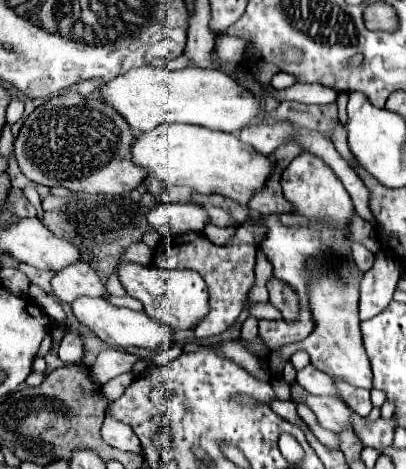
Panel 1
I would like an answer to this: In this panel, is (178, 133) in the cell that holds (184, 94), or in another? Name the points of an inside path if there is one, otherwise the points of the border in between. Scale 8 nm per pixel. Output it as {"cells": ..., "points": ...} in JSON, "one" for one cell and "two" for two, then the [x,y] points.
{"cells":"two","points":[[135,136],[152,131],[152,129],[160,125],[174,123],[199,125],[208,129],[238,135]]}

